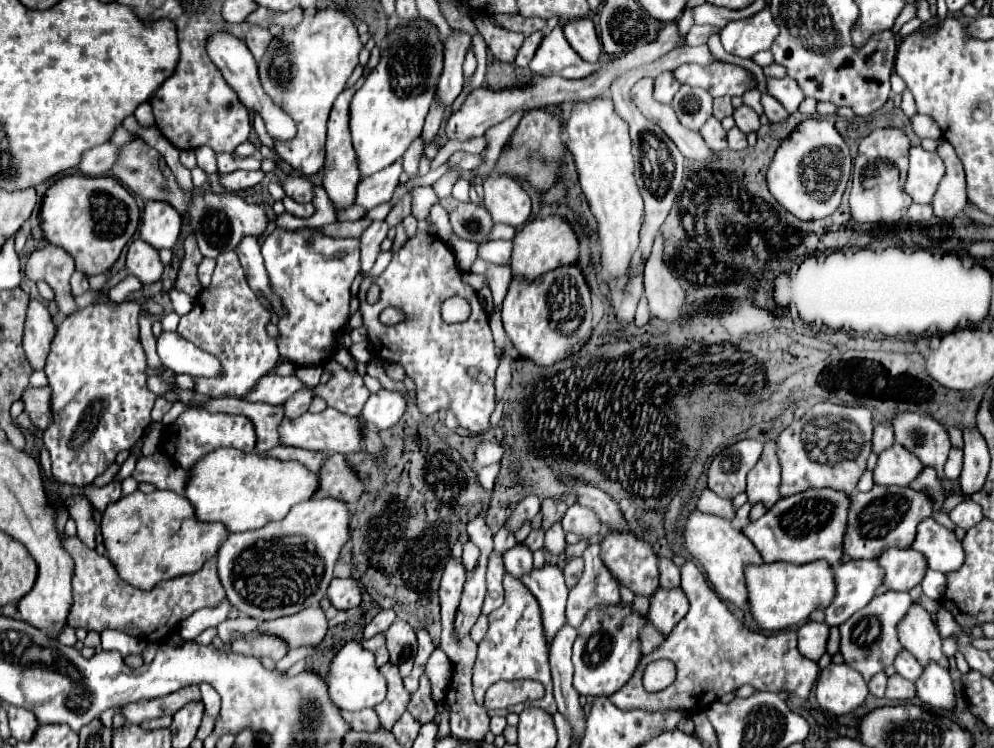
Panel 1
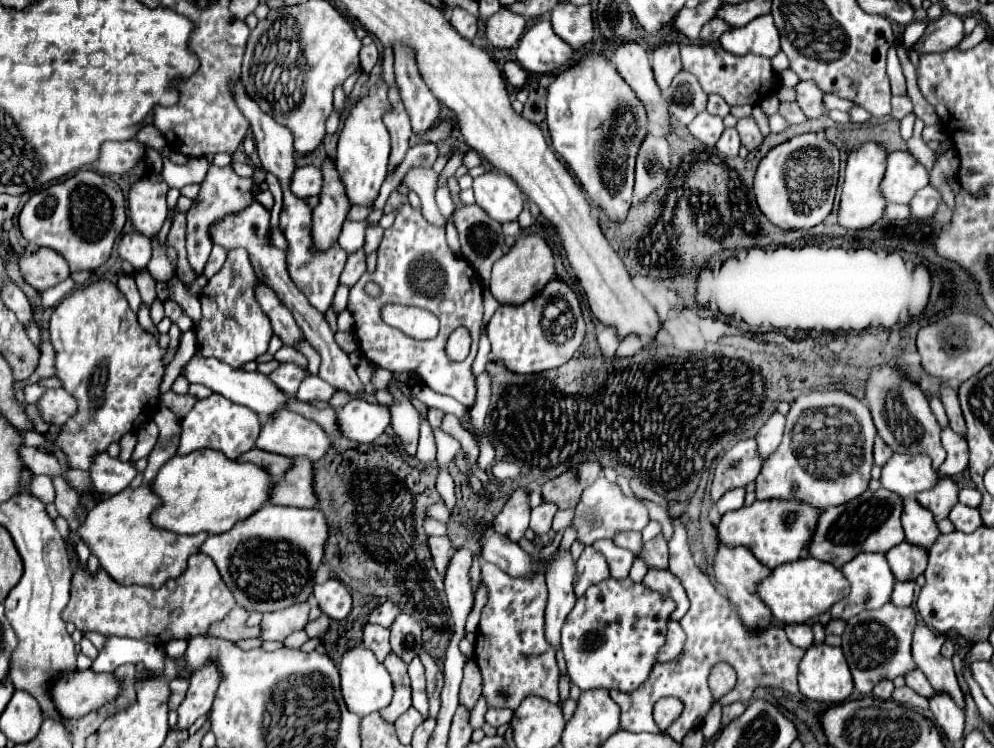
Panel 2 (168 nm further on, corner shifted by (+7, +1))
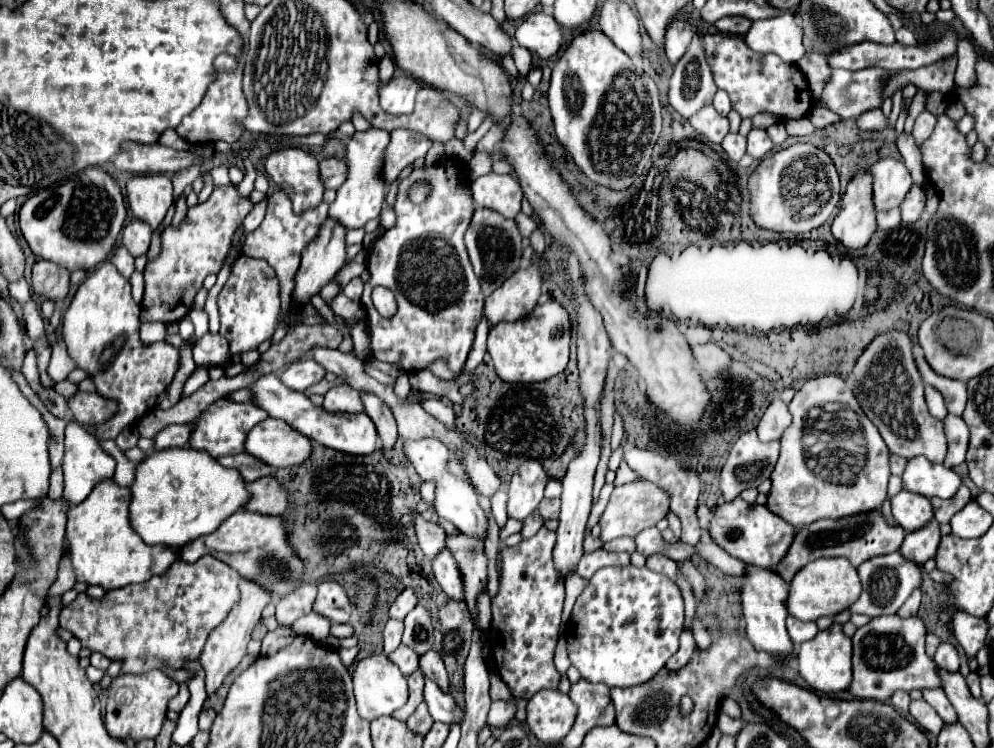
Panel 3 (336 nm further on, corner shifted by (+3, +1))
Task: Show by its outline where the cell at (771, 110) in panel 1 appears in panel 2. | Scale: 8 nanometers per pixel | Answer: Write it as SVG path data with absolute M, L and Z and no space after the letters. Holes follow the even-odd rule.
M780 103L778 113L780 113L788 123L804 123L804 121L806 121L804 113L802 113L794 103Z

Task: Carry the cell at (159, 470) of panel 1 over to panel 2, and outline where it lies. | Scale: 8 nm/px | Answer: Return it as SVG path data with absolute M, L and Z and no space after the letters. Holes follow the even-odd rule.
M108 453L96 455L94 465L90 467L92 487L98 493L114 495L130 485L130 481L138 475L132 463L122 463L120 459L112 459Z

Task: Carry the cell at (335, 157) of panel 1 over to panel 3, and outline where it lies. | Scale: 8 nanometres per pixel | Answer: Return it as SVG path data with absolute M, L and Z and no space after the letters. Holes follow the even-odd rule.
M326 219L326 223L322 225L322 229L320 229L316 241L312 241L312 245L308 245L308 247L304 249L304 253L302 253L302 263L300 263L300 269L298 269L298 273L296 273L296 289L292 291L290 309L288 309L288 313L284 315L284 321L286 321L290 327L294 327L294 325L300 321L300 317L302 317L300 313L302 313L304 305L308 305L310 299L312 299L314 295L318 295L320 289L322 289L324 285L328 285L328 283L334 279L334 275L340 271L344 259L346 259L346 233L344 233L344 229L342 229L336 221Z

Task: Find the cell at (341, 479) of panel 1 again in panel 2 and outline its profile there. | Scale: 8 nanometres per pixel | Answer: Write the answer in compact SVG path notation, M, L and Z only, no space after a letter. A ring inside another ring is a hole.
M296 457L296 463L284 477L274 481L272 505L290 507L316 507L316 493L312 489L312 461L308 457Z

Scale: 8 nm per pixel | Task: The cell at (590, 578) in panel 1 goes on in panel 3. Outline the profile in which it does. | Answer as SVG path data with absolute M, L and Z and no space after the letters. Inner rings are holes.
M604 549L592 551L592 553L584 553L580 563L578 563L578 575L584 579L590 579L598 569L602 567L622 567L630 563L630 555L628 553L608 553Z

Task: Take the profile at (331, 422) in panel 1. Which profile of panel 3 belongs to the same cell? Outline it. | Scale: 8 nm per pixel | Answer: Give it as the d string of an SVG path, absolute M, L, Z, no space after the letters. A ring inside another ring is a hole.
M268 417L248 433L244 451L270 467L292 467L308 459L312 441L284 421Z

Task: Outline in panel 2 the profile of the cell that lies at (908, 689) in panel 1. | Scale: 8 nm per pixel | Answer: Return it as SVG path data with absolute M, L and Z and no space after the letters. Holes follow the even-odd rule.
M908 685L896 687L894 693L892 693L892 699L898 701L898 703L904 703L904 705L910 705L910 707L922 707L922 709L928 709L926 697L920 697L916 691L908 689Z

